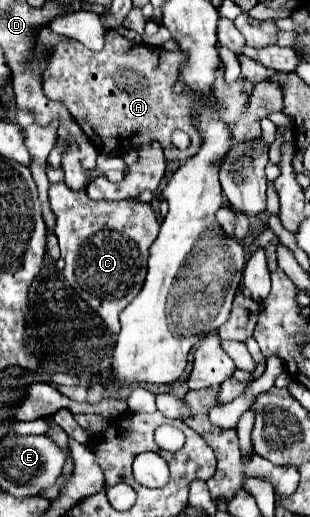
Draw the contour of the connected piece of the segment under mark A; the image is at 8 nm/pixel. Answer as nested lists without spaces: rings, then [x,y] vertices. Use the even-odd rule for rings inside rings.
[[[42,29],[40,35],[40,45],[48,47],[48,63],[42,73],[46,97],[66,105],[100,153],[124,155],[152,141],[162,145],[166,159],[186,161],[198,153],[202,143],[198,131],[192,129],[194,97],[190,91],[172,93],[172,85],[178,81],[176,73],[184,61],[182,51],[166,51],[162,47],[130,41],[114,29],[106,33],[106,45],[98,53],[50,29]],[[176,129],[182,129],[190,137],[190,147],[184,151],[176,151],[170,143]]]

